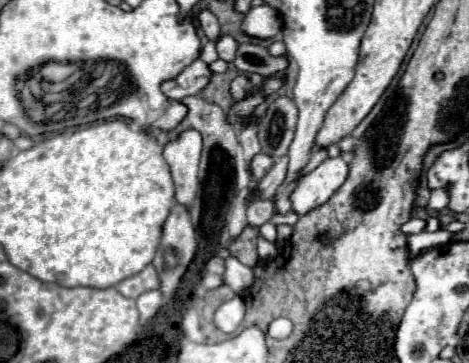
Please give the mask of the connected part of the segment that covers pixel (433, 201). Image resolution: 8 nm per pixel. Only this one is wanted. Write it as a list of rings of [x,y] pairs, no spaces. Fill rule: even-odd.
[[[434,190],[430,196],[430,202],[428,202],[428,208],[440,212],[448,206],[448,202],[450,202],[450,196],[446,194],[446,190]]]

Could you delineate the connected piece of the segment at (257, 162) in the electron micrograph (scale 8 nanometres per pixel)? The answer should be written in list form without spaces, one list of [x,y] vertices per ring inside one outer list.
[[[264,152],[256,154],[254,160],[252,160],[252,174],[254,174],[254,178],[262,180],[264,174],[268,174],[268,170],[270,170],[272,164],[274,164],[274,160],[268,154],[264,154]]]

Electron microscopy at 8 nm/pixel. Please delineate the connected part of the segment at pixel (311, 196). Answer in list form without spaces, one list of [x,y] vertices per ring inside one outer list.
[[[326,158],[318,168],[314,168],[310,174],[302,176],[296,190],[292,192],[292,208],[298,216],[322,206],[346,180],[348,176],[348,160],[338,158]]]

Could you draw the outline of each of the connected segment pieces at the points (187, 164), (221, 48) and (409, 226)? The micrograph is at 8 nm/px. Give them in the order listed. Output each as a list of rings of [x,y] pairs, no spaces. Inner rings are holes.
[[[186,130],[174,142],[164,146],[164,158],[170,164],[176,186],[176,202],[188,210],[192,208],[198,190],[200,150],[202,138],[196,130]]]
[[[222,36],[218,42],[216,42],[216,48],[218,48],[218,54],[222,60],[226,62],[232,62],[234,60],[234,54],[238,50],[238,42],[232,38],[232,36]]]
[[[410,218],[402,226],[402,232],[406,232],[406,234],[420,234],[424,228],[426,228],[426,220],[422,220],[422,218]]]

